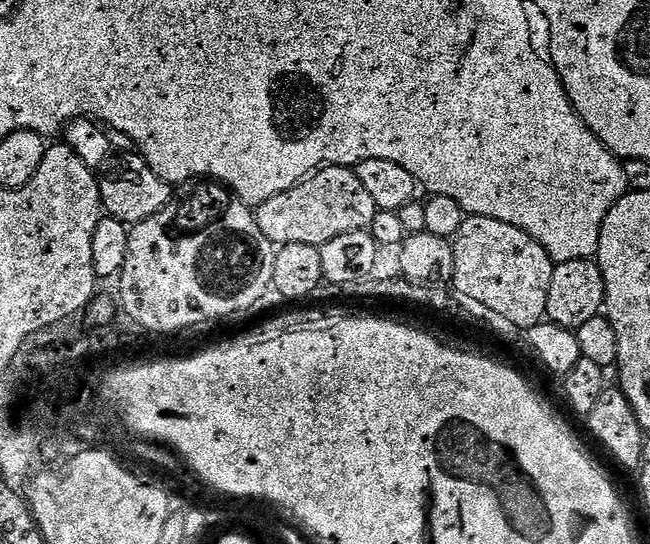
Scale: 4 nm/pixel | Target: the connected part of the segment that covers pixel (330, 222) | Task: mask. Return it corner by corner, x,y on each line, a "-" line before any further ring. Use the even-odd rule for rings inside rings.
329,166
313,172
309,179
301,180
290,190
270,198
270,202
262,202
255,209
255,214
262,234
266,234
273,244
306,242
319,246
330,242
330,238
338,238
338,234
371,229
378,210
366,186
358,182
355,170

